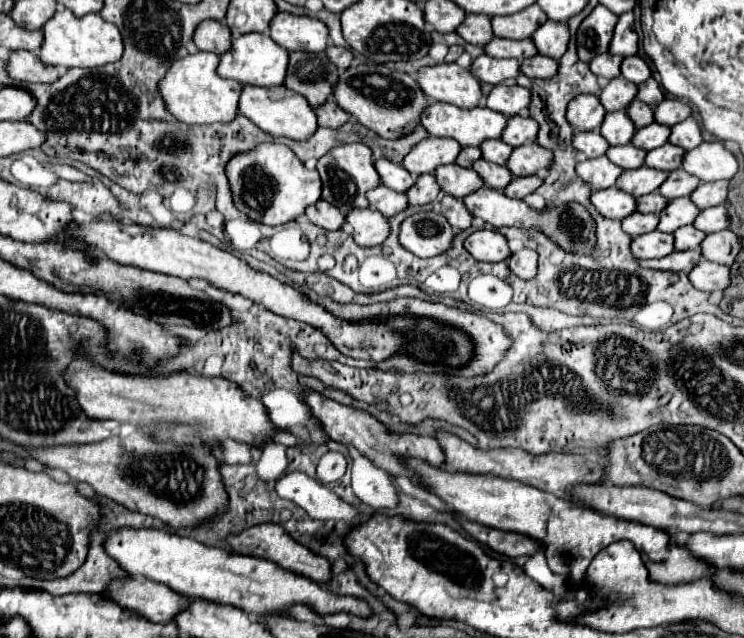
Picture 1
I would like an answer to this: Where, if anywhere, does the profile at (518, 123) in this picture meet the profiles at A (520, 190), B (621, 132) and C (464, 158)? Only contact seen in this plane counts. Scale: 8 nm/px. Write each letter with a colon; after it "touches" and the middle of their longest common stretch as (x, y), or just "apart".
A: apart
B: apart
C: apart

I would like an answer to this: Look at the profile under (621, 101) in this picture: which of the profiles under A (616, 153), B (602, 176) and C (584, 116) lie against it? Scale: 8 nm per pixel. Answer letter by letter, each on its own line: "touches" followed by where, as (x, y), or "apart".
A: apart
B: apart
C: touches (601, 104)

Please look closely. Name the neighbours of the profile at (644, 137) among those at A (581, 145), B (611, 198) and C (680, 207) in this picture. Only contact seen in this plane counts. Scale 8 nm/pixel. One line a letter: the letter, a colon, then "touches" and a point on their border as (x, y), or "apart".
A: apart
B: apart
C: apart

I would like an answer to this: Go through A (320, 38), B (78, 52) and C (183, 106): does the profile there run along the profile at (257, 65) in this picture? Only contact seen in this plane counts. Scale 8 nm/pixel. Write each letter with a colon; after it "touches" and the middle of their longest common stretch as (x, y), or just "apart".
A: touches (277, 43)
B: apart
C: touches (224, 77)

